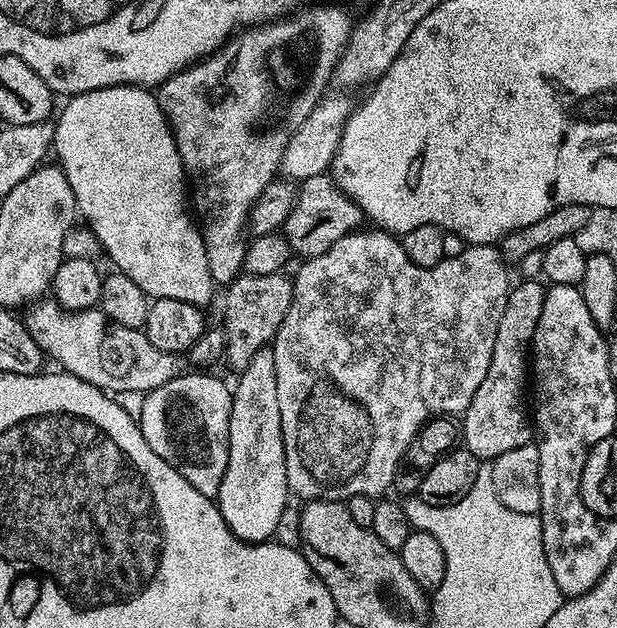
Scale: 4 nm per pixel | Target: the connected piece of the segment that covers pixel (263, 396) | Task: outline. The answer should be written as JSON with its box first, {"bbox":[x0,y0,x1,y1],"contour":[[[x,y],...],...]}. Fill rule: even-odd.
{"bbox":[217,347,291,541],"contour":[[[266,347],[260,349],[258,353],[251,359],[251,363],[247,363],[245,369],[240,370],[237,386],[232,386],[233,406],[231,407],[231,419],[229,420],[229,459],[227,461],[227,471],[223,475],[223,483],[219,487],[217,496],[217,509],[223,515],[223,519],[227,523],[227,527],[241,541],[268,541],[274,536],[273,533],[281,525],[281,516],[285,513],[285,504],[291,500],[289,484],[287,483],[287,463],[285,462],[285,448],[283,447],[283,431],[281,430],[281,420],[279,419],[279,395],[275,391],[275,359],[273,358],[272,348]]]}

